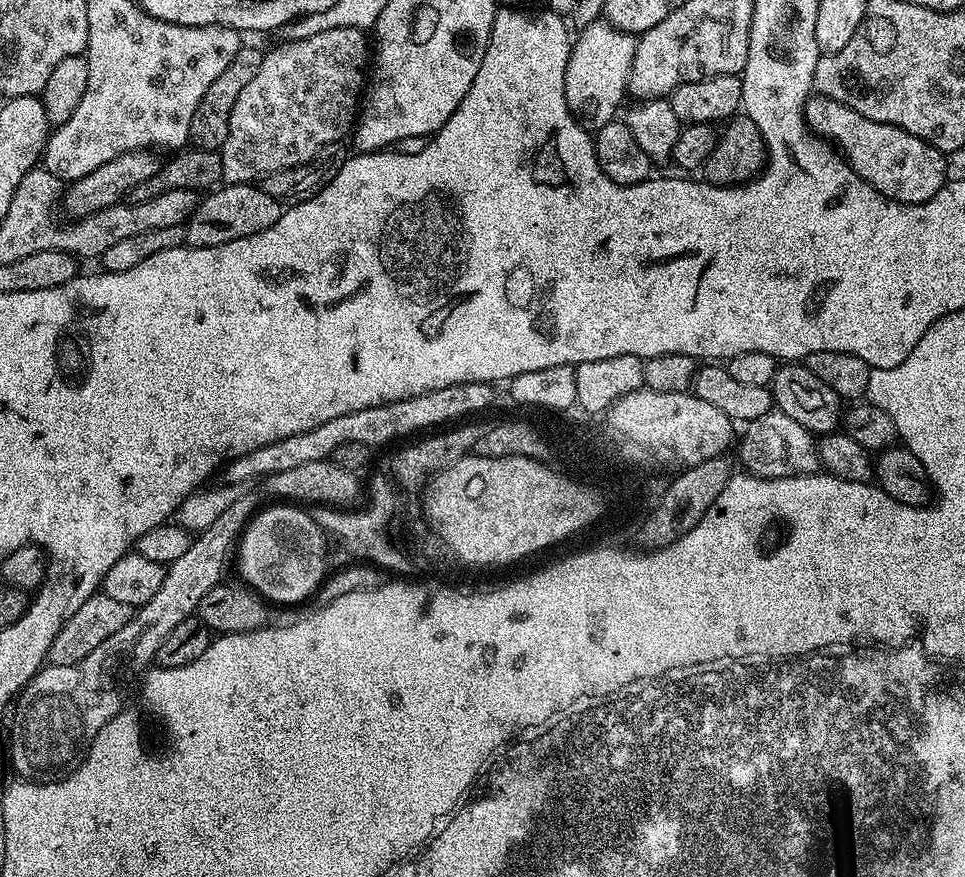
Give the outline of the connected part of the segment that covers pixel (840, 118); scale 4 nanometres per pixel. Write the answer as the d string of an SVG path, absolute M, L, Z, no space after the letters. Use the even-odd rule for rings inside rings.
M816 94L809 99L808 105L804 108L804 120L815 135L835 145L840 155L847 160L848 165L866 183L874 186L874 190L878 190L886 198L896 200L899 204L925 204L927 200L934 198L934 194L938 194L938 190L942 190L942 186L949 179L948 164L944 161L947 160L945 153L939 152L922 138L898 126L874 122L858 114L858 110L850 110L850 106L842 106L830 98Z

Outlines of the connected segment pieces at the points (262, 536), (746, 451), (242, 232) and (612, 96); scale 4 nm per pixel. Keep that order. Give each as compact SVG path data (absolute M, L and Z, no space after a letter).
M282 502L277 505L264 510L262 508L250 518L239 539L236 560L238 558L238 568L243 583L259 593L265 601L272 604L276 602L280 604L278 606L296 606L292 604L302 602L306 598L311 599L319 586L304 584L304 580L296 580L296 560L292 560L292 540L288 540L288 536L292 536L292 504Z
M773 410L762 414L762 418L754 418L747 421L744 437L739 437L738 448L740 444L740 460L745 464L747 471L753 476L761 476L763 480L773 480L774 478L786 478L787 476L811 476L821 471L820 455L816 449L817 441L813 433L809 432L802 422L794 422L786 414L778 410Z
M225 183L209 191L197 203L192 216L186 221L187 247L213 248L229 244L238 238L246 238L250 234L258 234L262 230L270 230L270 226L278 222L281 211L280 203L270 198L270 194L266 194L263 187L256 184Z
M603 19L579 29L578 35L580 37L572 40L572 52L566 62L564 93L576 119L585 128L595 130L617 119L620 103L626 100L637 37L631 32L618 30Z

